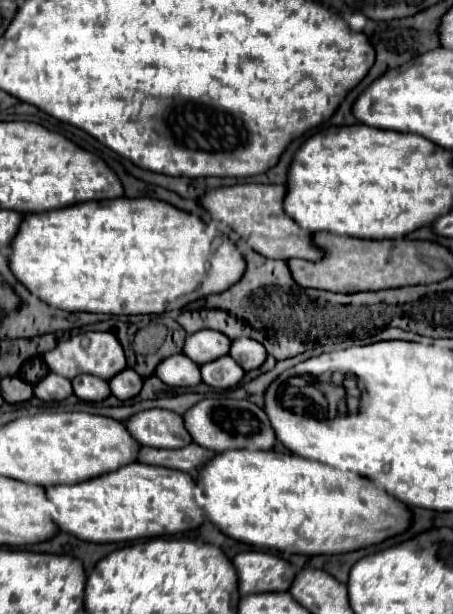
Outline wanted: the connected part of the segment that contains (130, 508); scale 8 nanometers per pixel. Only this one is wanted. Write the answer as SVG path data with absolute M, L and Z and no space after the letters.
M141 462L79 484L49 486L47 496L55 506L53 518L61 532L99 544L189 532L205 522L205 514L201 514L201 490L193 486L191 474L163 466L141 466Z

